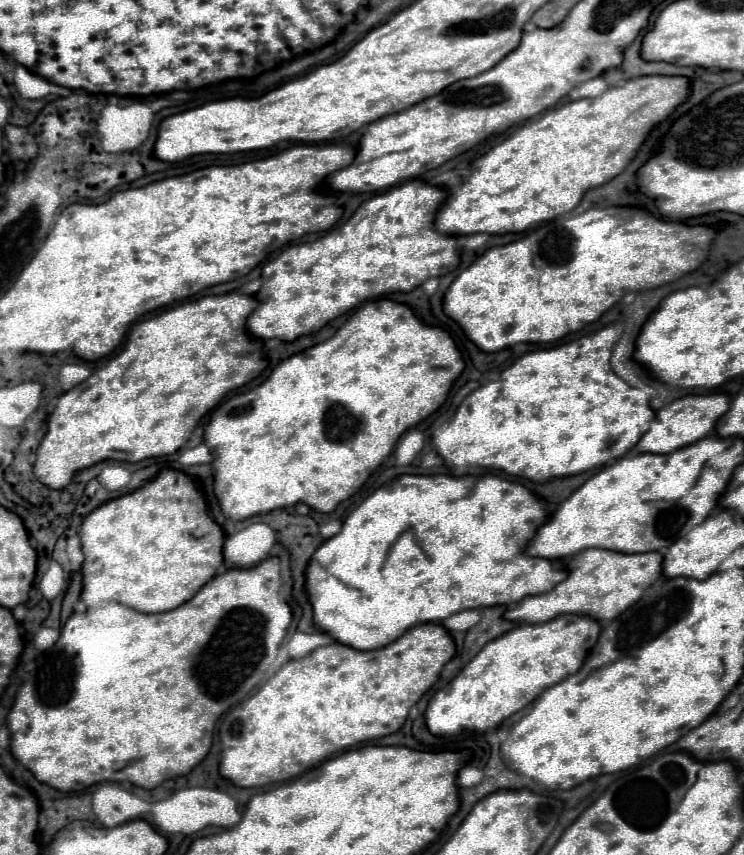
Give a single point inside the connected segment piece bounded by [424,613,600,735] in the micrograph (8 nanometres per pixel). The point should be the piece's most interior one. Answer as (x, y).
(510, 672)

